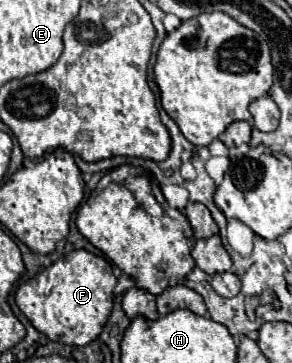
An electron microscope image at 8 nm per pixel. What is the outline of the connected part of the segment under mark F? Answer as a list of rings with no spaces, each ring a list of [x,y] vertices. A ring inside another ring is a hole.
[[[72,250],[68,256],[44,268],[16,290],[16,304],[32,326],[54,342],[86,346],[100,336],[114,304],[116,276],[112,264],[88,250]]]

